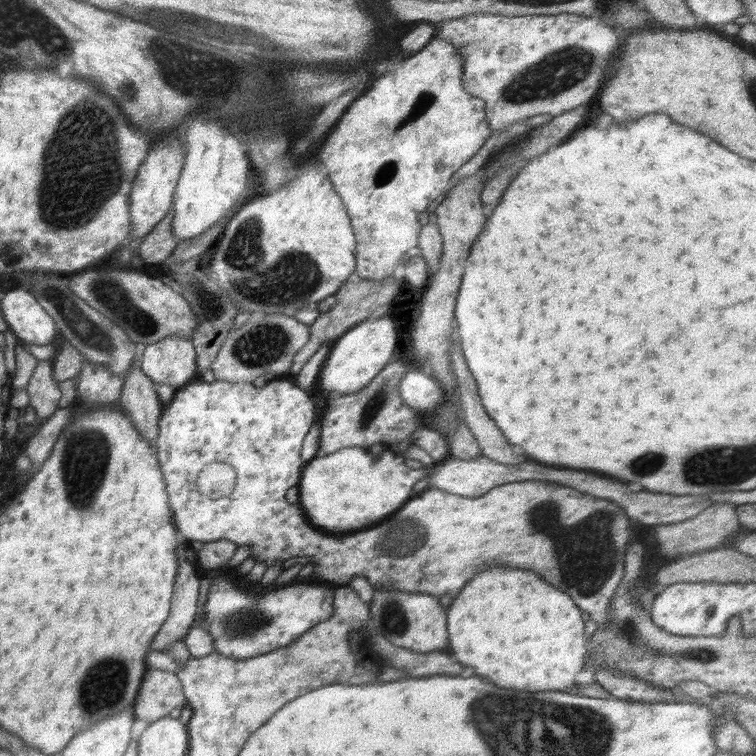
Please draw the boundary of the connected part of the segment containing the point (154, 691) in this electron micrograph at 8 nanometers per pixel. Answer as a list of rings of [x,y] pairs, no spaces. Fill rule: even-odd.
[[[148,668],[132,706],[136,712],[132,742],[152,721],[168,716],[177,706],[187,706],[180,679],[173,672]]]

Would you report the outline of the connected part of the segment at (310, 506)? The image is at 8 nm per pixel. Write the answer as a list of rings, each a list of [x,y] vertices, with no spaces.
[[[358,447],[342,448],[322,457],[316,457],[305,465],[302,478],[299,480],[299,502],[306,512],[306,518],[312,526],[330,532],[330,534],[344,534],[362,530],[386,518],[388,514],[396,512],[406,500],[412,498],[412,486],[427,475],[428,468],[411,469],[404,465],[405,458],[401,454],[394,454],[385,450],[382,455],[374,457],[368,449]]]

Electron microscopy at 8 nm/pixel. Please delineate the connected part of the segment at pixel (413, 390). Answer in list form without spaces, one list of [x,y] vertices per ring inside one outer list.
[[[420,368],[410,370],[404,375],[399,384],[399,393],[402,401],[421,415],[435,412],[442,403],[443,390],[440,385]]]

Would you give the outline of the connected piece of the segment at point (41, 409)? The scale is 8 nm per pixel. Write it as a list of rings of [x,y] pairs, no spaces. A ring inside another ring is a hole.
[[[52,360],[37,362],[26,390],[28,396],[30,396],[29,406],[34,408],[38,420],[44,422],[57,411],[61,390],[58,383],[53,379]]]

